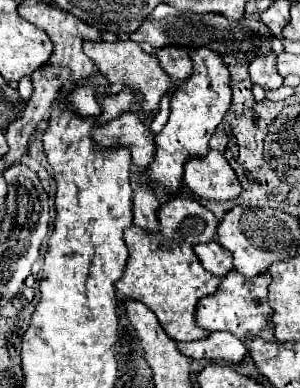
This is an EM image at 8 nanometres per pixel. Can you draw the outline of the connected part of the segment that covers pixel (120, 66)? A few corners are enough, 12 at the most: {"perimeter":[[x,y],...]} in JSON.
{"perimeter":[[133,40],[85,42],[83,52],[117,94],[129,84],[153,116],[175,88]]}

